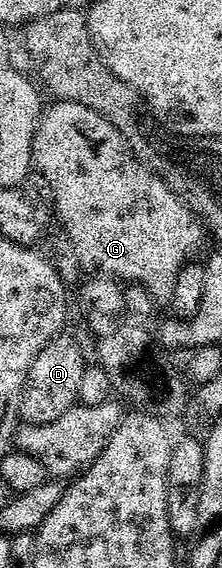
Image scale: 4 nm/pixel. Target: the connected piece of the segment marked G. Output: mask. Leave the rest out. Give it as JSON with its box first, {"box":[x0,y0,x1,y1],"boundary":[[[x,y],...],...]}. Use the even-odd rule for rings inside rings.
{"box":[33,100,205,303],"boundary":[[[55,100],[43,111],[43,118],[40,120],[39,127],[37,128],[37,136],[33,140],[33,156],[35,157],[34,169],[37,171],[37,174],[40,174],[47,181],[47,186],[51,189],[52,196],[55,197],[55,210],[59,213],[60,224],[63,225],[62,233],[73,244],[80,263],[86,269],[88,266],[89,269],[96,270],[94,272],[96,275],[106,276],[108,279],[118,280],[123,284],[143,286],[152,294],[156,303],[170,303],[173,296],[173,288],[177,284],[177,276],[184,265],[194,259],[191,257],[202,248],[205,230],[199,219],[191,213],[187,205],[171,191],[169,184],[165,184],[165,180],[158,178],[147,167],[141,165],[136,160],[135,153],[127,147],[127,141],[123,139],[121,132],[117,132],[117,128],[113,128],[113,124],[109,124],[109,120],[105,120],[97,112],[85,108],[79,102]]]}

